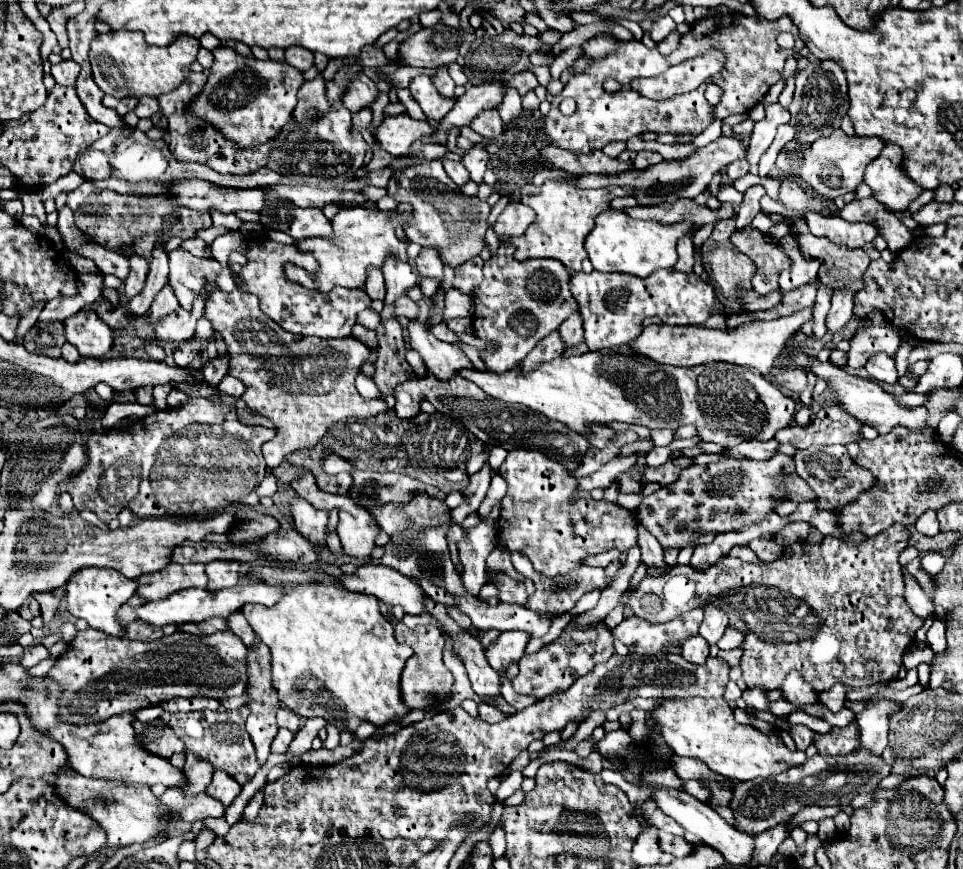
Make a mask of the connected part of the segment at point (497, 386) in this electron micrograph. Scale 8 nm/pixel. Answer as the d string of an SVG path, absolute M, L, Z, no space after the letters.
M604 348L598 352L586 352L570 358L556 358L550 362L540 364L536 370L524 374L520 366L494 374L494 372L478 372L478 370L464 370L460 372L462 378L480 386L488 396L498 398L508 404L522 404L532 408L534 412L544 414L550 420L558 420L570 430L588 436L590 426L608 426L610 422L626 422L626 424L640 424L650 430L656 428L670 428L676 430L682 424L694 424L698 436L702 440L714 442L722 448L738 446L744 440L772 440L780 428L786 428L794 422L796 402L786 396L780 388L768 382L764 376L752 372L750 368L736 366L736 364L700 364L692 368L676 368L676 366L662 366L656 364L630 348Z

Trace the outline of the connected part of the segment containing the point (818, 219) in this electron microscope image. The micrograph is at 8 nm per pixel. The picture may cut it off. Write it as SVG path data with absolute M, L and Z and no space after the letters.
M814 212L806 214L806 224L814 236L824 236L824 238L832 240L834 244L844 244L844 246L848 246L848 250L862 248L864 244L872 242L878 234L872 224L848 222L840 216L824 218Z

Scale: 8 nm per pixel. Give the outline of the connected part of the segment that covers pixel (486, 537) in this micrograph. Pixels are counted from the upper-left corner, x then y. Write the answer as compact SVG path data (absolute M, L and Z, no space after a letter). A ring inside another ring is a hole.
M496 506L486 520L480 518L478 526L468 528L466 540L458 544L460 560L464 564L462 580L466 592L478 596L478 590L486 584L486 558L496 548L496 522L500 516L500 508Z

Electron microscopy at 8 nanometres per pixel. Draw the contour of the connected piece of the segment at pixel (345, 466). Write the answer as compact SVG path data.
M330 452L330 454L322 456L322 468L324 468L324 472L328 472L328 474L354 472L354 470L356 470L356 466L354 466L354 462L352 462L352 460L342 458L342 456L334 454L334 452Z

